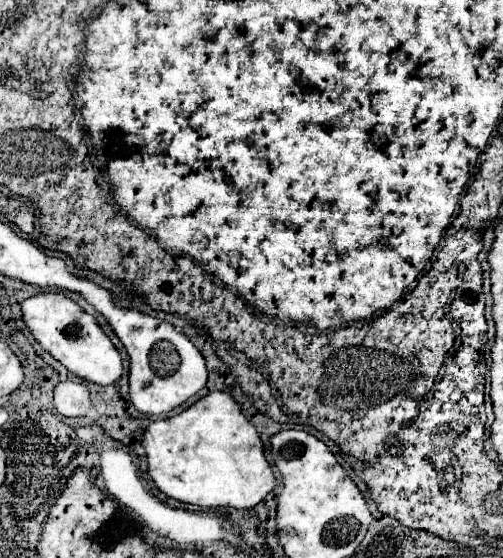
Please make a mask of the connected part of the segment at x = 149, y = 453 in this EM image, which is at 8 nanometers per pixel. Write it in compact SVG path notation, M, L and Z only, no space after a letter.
M210 392L188 410L148 424L148 428L142 434L142 446L146 450L148 474L154 480L156 488L178 502L196 504L200 508L226 506L246 510L262 502L266 494L272 492L276 486L272 468L264 458L262 442L256 428L246 420L240 406L226 392Z

